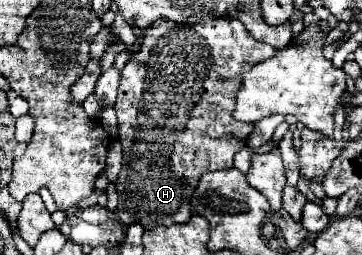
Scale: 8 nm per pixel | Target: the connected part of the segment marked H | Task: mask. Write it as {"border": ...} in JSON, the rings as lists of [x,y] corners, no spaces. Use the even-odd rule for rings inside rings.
{"border":[[[214,18],[194,26],[156,22],[152,30],[142,32],[142,50],[132,54],[124,66],[114,104],[118,114],[118,138],[124,150],[122,170],[116,180],[116,214],[124,226],[142,224],[148,230],[156,224],[170,226],[188,222],[192,216],[188,198],[200,176],[206,170],[232,168],[234,154],[246,146],[246,136],[252,130],[252,124],[232,118],[232,94],[236,94],[240,74],[256,66],[256,62],[272,58],[272,54],[276,54],[276,50],[256,42],[236,18]]]}

